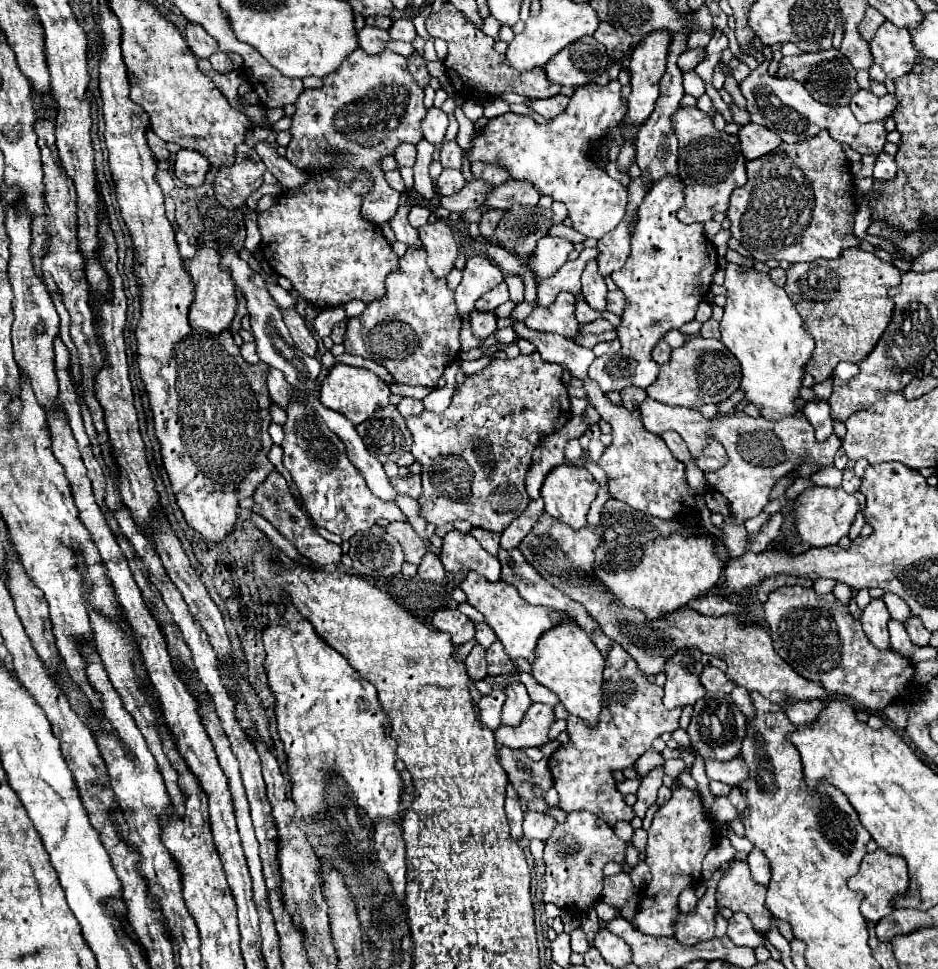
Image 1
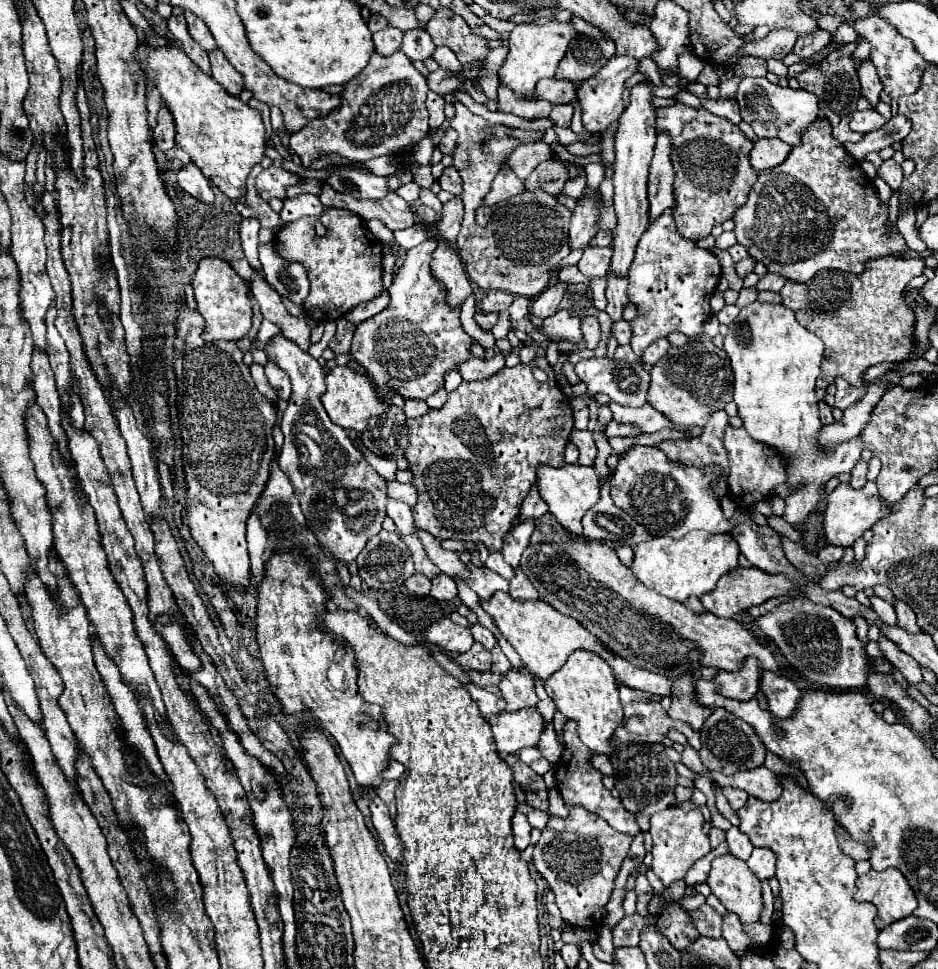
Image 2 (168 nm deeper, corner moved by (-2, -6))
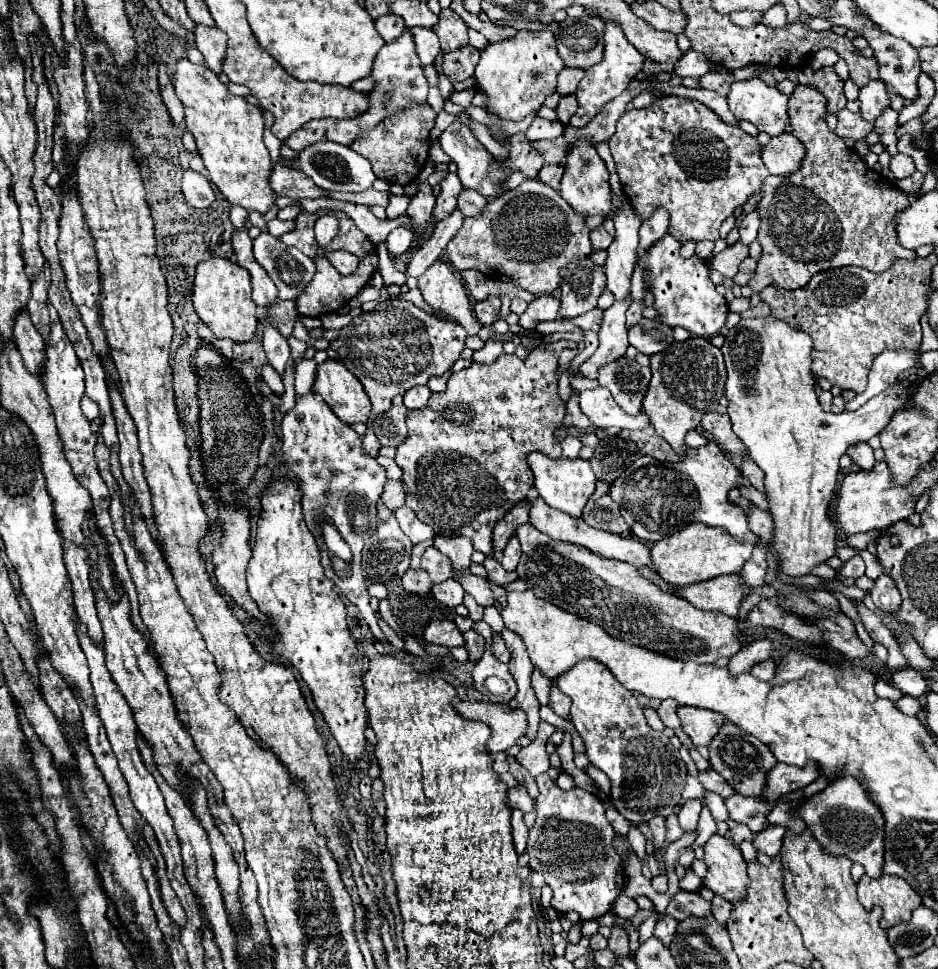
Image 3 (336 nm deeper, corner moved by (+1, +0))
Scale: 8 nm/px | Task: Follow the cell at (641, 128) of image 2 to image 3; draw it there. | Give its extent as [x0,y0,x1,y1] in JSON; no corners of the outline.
[606,201,640,299]

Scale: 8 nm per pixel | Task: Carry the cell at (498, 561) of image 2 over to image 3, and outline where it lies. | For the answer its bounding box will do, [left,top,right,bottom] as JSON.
[484,557,518,587]

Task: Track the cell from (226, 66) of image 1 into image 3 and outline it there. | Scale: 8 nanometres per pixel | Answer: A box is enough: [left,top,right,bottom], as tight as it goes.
[194,27,226,75]

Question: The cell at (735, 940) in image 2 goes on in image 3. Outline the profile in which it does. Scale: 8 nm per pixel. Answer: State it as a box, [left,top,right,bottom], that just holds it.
[712,895,732,925]

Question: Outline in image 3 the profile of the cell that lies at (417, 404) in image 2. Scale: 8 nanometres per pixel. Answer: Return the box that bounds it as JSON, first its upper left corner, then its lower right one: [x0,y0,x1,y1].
[404,387,432,409]

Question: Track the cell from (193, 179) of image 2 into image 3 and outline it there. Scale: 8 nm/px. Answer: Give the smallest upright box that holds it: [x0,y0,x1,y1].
[182,169,216,209]

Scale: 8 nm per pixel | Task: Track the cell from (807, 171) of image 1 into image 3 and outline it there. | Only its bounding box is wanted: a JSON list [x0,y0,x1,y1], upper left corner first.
[748,85,916,293]

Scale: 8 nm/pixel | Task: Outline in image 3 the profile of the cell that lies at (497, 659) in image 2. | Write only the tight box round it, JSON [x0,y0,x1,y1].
[492,637,510,663]

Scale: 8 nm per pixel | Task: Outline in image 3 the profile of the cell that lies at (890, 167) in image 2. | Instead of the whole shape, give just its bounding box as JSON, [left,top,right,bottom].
[890,153,916,179]

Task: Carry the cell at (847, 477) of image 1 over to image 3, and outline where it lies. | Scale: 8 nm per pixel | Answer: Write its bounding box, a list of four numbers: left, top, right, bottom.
[848,443,874,471]

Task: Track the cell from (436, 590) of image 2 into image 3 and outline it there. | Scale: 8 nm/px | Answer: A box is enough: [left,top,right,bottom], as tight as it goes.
[432,579,464,609]

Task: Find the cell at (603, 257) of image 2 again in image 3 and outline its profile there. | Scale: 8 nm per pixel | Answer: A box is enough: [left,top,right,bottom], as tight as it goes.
[590,225,612,249]

